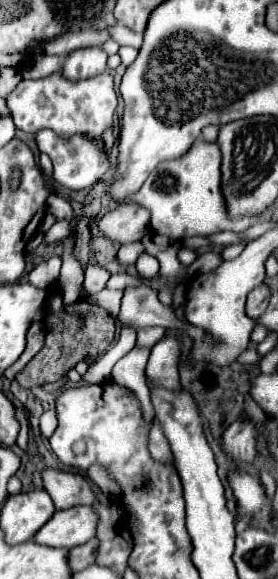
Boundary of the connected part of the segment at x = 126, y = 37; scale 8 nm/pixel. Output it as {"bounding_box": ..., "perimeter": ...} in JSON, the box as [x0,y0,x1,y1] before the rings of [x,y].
{"bounding_box":[106,24,142,48],"perimeter":[[[114,24],[114,26],[108,26],[106,30],[110,32],[110,38],[116,40],[118,44],[122,44],[122,46],[140,48],[140,44],[142,44],[142,34],[136,34],[136,32],[132,32],[130,28],[126,28],[126,26]]]}

